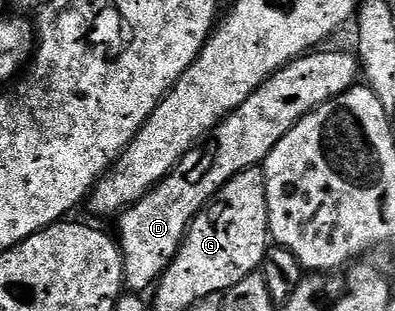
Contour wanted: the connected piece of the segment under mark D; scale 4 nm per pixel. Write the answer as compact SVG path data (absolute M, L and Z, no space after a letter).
M315 49L298 59L293 59L288 66L280 68L275 75L270 76L268 81L264 81L251 93L248 101L244 101L244 105L237 107L227 119L214 126L213 131L202 142L196 144L170 170L170 174L165 175L146 196L117 216L116 242L122 251L122 282L127 292L146 293L157 284L176 257L178 250L182 248L190 222L210 204L211 197L217 191L224 189L224 185L232 181L232 177L244 173L249 167L261 165L268 157L268 153L276 149L280 137L288 133L288 129L292 129L304 116L312 113L320 105L336 98L359 82L360 64L357 54L350 52L349 55L346 51L326 50Z

